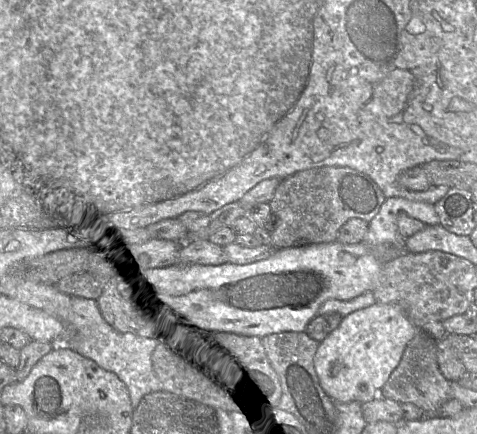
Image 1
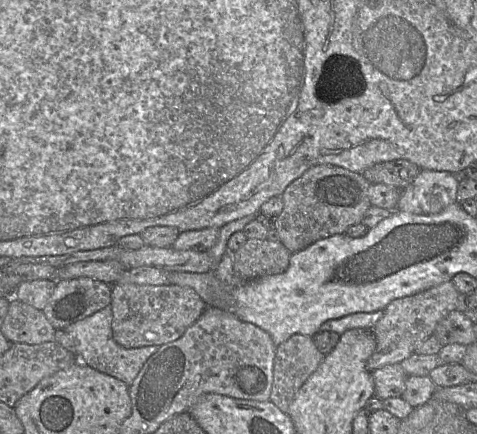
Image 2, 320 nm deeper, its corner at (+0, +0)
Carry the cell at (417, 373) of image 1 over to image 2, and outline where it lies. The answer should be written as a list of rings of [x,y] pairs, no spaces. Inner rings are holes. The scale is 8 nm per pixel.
[[[400,363],[385,365],[371,372],[375,395],[381,400],[401,397],[406,388],[407,374]]]

